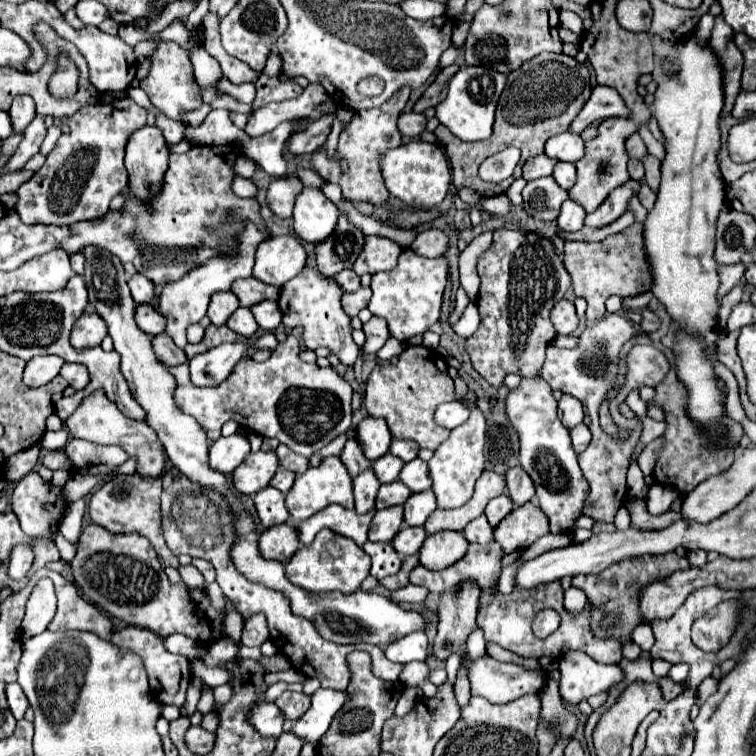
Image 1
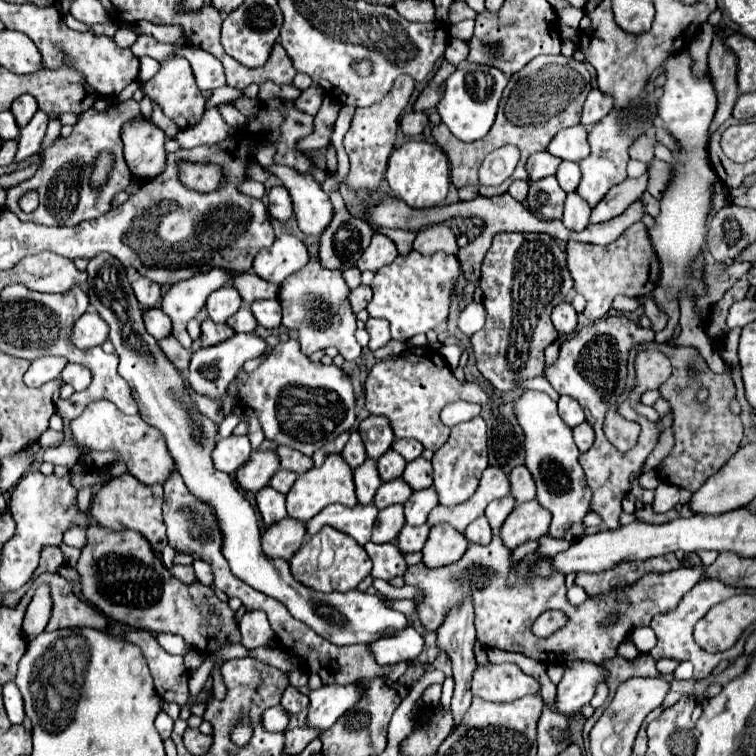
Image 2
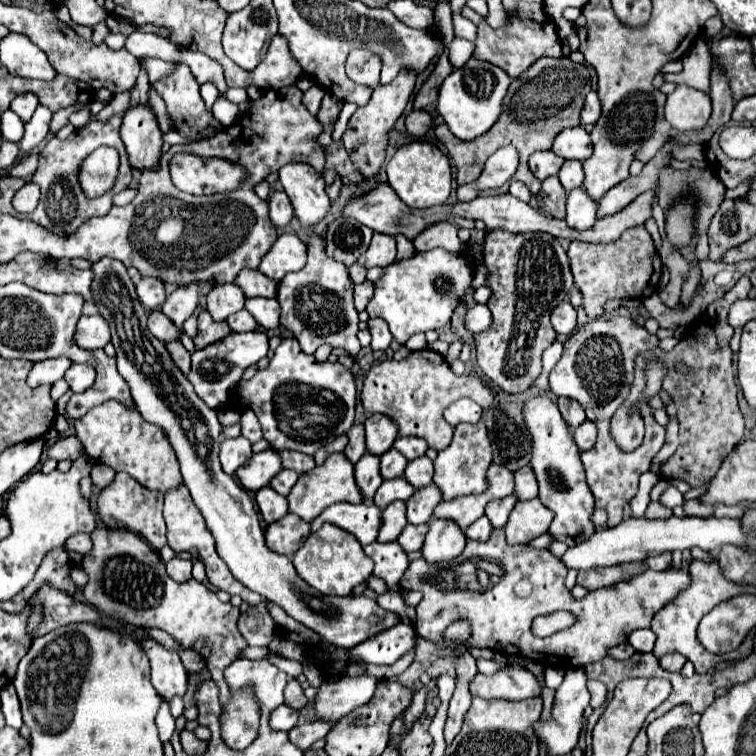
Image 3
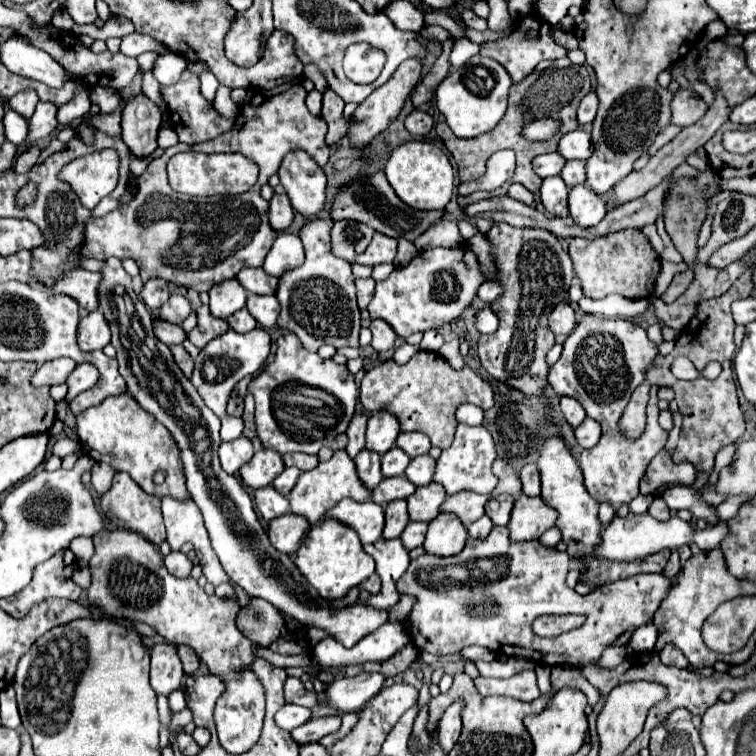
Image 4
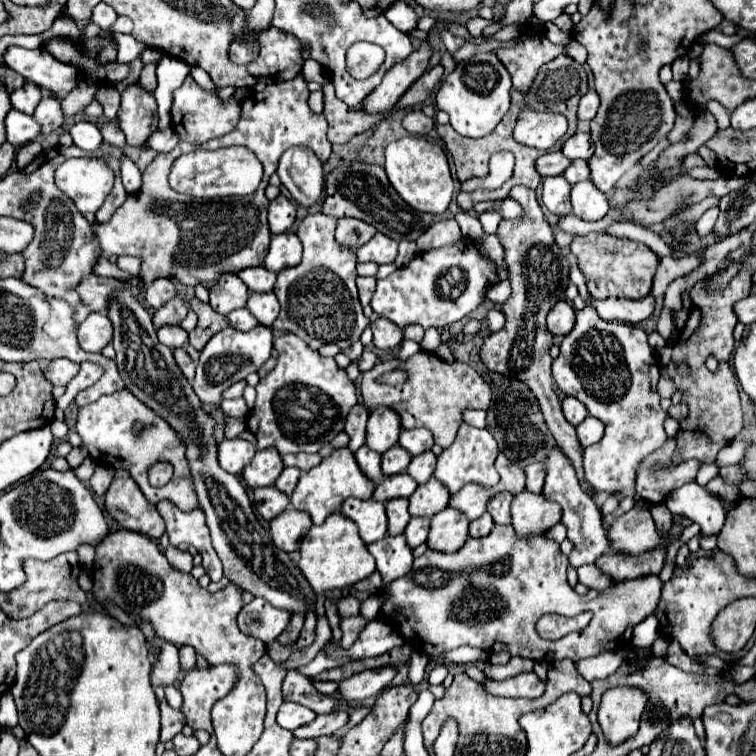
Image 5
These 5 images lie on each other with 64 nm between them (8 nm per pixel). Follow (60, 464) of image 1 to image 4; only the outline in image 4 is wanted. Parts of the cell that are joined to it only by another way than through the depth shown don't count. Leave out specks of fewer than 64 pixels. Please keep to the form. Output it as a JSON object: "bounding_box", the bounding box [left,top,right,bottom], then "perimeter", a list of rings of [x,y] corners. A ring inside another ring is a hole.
{"bounding_box":[52,434,82,458],"perimeter":[[[60,434],[60,436],[56,438],[54,446],[52,446],[52,454],[58,456],[58,458],[64,458],[66,454],[74,454],[74,452],[78,452],[78,454],[82,452],[80,442],[74,440],[74,438],[70,438],[70,436],[66,436],[66,434]]]}

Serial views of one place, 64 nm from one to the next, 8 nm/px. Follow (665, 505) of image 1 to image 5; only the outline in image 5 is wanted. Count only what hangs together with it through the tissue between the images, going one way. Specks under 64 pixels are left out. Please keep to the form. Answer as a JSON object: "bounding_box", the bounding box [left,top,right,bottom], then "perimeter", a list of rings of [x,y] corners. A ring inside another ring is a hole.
{"bounding_box":[666,482,726,536],"perimeter":[[[696,482],[684,484],[670,492],[666,506],[672,514],[682,514],[692,522],[702,526],[702,534],[712,536],[718,534],[726,520],[726,510],[720,498],[706,492],[706,488],[698,486]]]}

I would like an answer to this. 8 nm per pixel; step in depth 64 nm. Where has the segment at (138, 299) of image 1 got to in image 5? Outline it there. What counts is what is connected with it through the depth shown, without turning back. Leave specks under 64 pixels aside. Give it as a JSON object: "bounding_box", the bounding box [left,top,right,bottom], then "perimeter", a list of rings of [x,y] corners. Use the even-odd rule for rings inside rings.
{"bounding_box":[144,278,176,310],"perimeter":[[[158,278],[152,284],[148,284],[144,290],[144,300],[154,310],[162,308],[162,304],[172,300],[174,296],[176,296],[176,288],[174,288],[172,280],[168,280],[168,278]]]}

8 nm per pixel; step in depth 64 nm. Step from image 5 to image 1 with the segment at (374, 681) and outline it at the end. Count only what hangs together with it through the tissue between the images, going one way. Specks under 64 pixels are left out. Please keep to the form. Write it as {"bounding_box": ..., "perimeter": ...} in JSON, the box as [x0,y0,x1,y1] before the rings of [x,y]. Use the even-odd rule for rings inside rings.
{"bounding_box":[290,688,348,744],"perimeter":[[[320,688],[312,696],[312,706],[308,708],[308,712],[294,722],[290,732],[296,734],[300,740],[304,740],[304,744],[318,742],[328,730],[328,724],[332,722],[336,712],[346,704],[346,700],[348,700],[346,692],[332,692]]]}

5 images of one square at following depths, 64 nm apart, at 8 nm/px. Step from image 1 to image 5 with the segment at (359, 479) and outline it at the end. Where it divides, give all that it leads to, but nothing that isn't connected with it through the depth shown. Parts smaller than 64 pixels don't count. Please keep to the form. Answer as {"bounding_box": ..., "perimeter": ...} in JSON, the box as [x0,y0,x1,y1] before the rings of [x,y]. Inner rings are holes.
{"bounding_box":[354,444,382,482],"perimeter":[[[366,444],[354,454],[356,462],[360,466],[360,470],[372,480],[372,482],[380,482],[382,480],[382,470],[380,470],[380,454],[370,450]]]}

